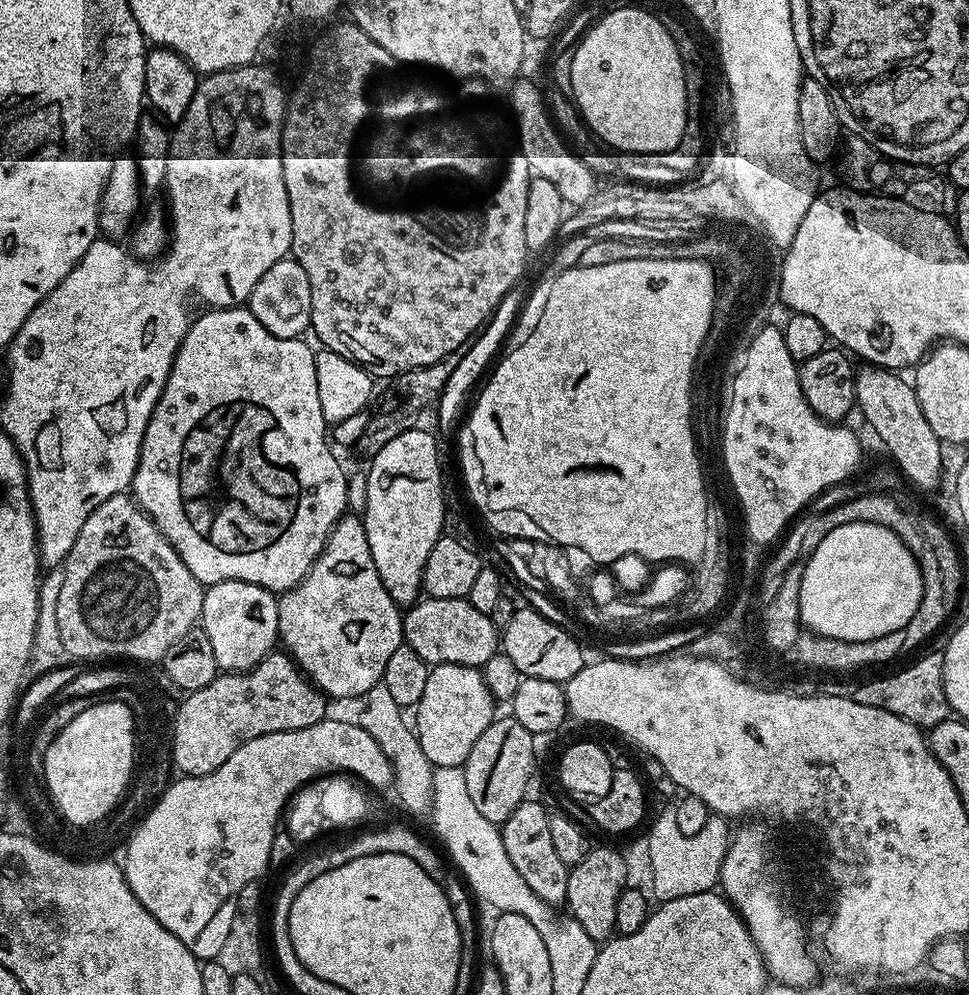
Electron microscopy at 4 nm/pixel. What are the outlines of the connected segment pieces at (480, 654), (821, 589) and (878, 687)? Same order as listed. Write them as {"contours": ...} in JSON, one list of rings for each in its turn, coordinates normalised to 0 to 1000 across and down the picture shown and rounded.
{"contours":[[[[442,599],[441,601],[430,602],[424,610],[427,612],[427,652],[442,651],[442,659],[438,664],[444,669],[472,667],[482,671],[498,672],[501,665],[505,661],[510,661],[510,657],[517,650],[518,639],[507,618],[497,613],[489,613],[489,609],[485,609],[482,601],[474,603],[473,601]]],[[[886,523],[865,533],[857,533],[848,545],[830,563],[826,595],[826,625],[835,636],[849,639],[851,643],[872,643],[873,645],[894,645],[920,641],[924,635],[931,635],[943,621],[951,605],[954,586],[949,576],[949,566],[934,549],[931,541],[914,529],[902,523]]],[[[973,654],[960,655],[925,677],[916,677],[888,688],[879,695],[879,702],[890,709],[917,714],[950,733],[960,734],[968,726],[979,723],[982,716],[974,689]]]]}

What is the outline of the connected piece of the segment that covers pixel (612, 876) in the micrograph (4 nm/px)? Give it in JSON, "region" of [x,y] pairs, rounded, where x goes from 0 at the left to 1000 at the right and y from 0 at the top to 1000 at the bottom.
{"region":[[[612,851],[601,866],[589,869],[586,878],[586,903],[589,924],[594,925],[612,947],[623,947],[633,940],[636,932],[636,912],[644,895],[644,864],[632,852]]]}

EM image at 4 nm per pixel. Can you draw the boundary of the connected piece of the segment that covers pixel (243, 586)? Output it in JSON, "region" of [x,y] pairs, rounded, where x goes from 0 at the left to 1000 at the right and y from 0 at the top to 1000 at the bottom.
{"region":[[[249,583],[218,588],[211,596],[208,630],[221,649],[224,672],[254,675],[286,650],[287,603],[278,591]]]}

